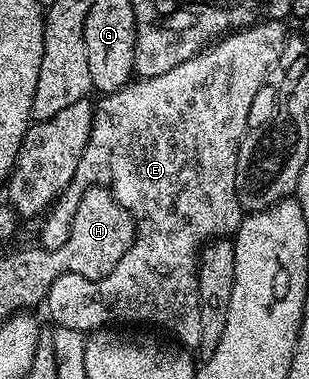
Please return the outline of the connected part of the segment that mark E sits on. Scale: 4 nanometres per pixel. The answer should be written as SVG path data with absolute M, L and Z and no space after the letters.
M256 21L249 27L236 29L204 47L189 61L177 65L177 69L169 69L169 73L161 73L161 77L132 81L119 91L108 91L100 98L103 99L100 103L96 102L94 104L93 125L89 133L89 141L81 153L81 161L77 161L77 173L73 173L73 181L69 181L67 188L60 193L58 199L51 204L46 212L37 243L38 246L46 247L48 251L65 245L65 237L71 228L73 213L77 213L77 205L81 205L81 197L89 187L96 185L108 187L115 200L133 217L135 240L133 245L129 245L125 257L121 257L121 261L117 261L117 269L113 269L113 273L107 275L104 279L83 279L80 275L62 275L57 277L57 281L53 281L45 300L45 308L47 307L48 313L51 314L52 324L55 327L90 333L114 324L111 323L114 319L120 319L123 323L152 323L155 327L164 327L165 330L172 331L176 335L174 338L182 346L188 349L198 348L201 341L201 305L197 301L197 273L195 271L199 268L199 252L203 250L203 244L212 239L234 236L243 220L245 212L237 201L237 189L235 188L239 142L247 131L249 109L253 105L253 97L257 97L261 85L267 79L267 74L271 72L271 67L277 65L277 57L281 57L281 49L286 45L289 38L289 32L283 26L284 24L279 21Z

